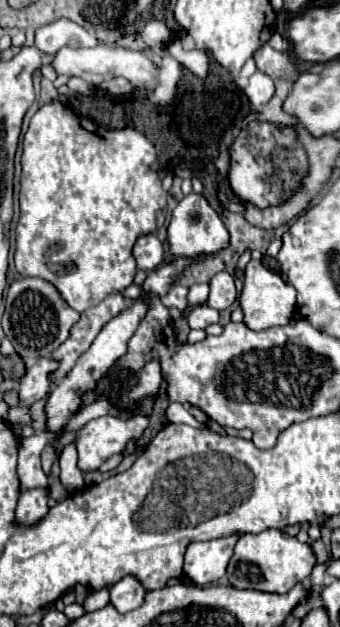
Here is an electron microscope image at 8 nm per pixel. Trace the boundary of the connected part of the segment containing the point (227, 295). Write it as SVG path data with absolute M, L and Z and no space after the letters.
M221 271L211 279L211 293L209 293L209 307L221 311L221 309L229 309L235 299L237 299L237 289L235 289L235 279L231 273Z

